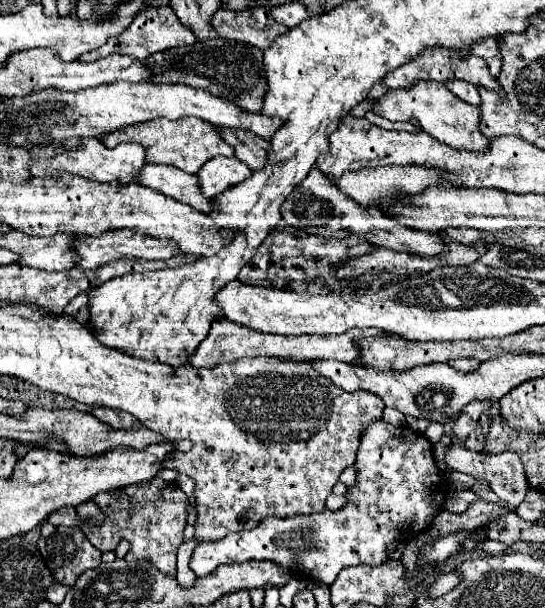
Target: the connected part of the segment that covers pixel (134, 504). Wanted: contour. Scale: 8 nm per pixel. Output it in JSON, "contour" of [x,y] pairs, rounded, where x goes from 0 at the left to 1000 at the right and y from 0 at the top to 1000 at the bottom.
{"contour":[[[288,785],[273,791],[259,791],[248,798],[237,798],[233,803],[215,804],[211,808],[187,809],[169,819],[189,844],[193,857],[185,865],[163,863],[149,857],[141,847],[138,834],[116,834],[105,844],[97,840],[90,847],[90,860],[99,865],[143,865],[149,867],[160,887],[185,906],[207,906],[222,887],[233,887],[240,893],[240,923],[270,916],[295,936],[295,942],[317,949],[321,946],[321,923],[325,923],[325,903],[336,887],[336,870],[343,860],[343,814],[328,804],[328,798],[317,791],[295,791]]]}

